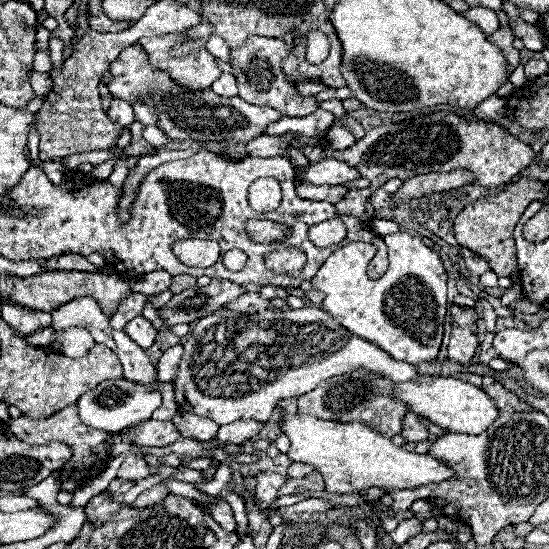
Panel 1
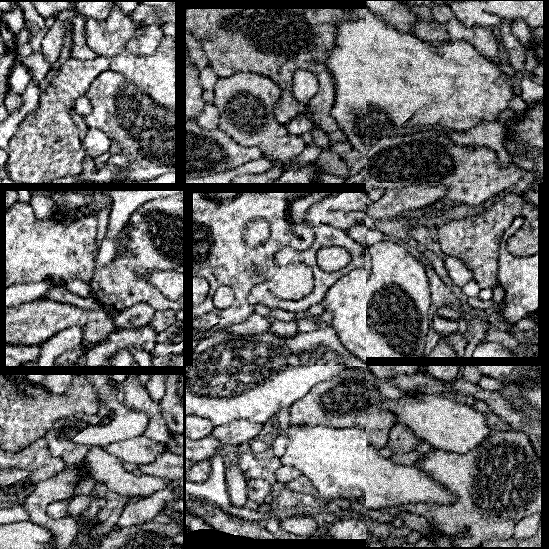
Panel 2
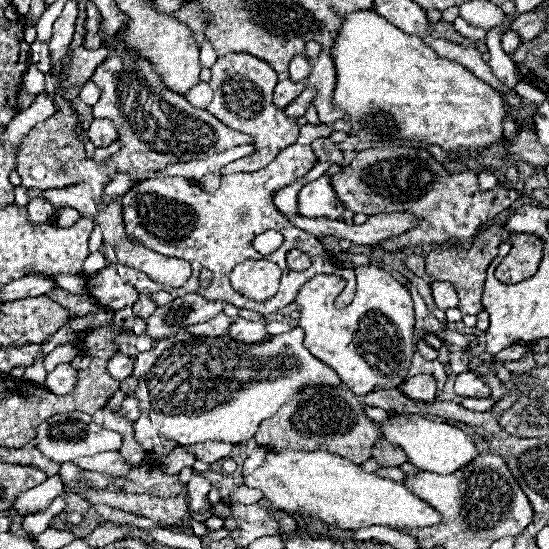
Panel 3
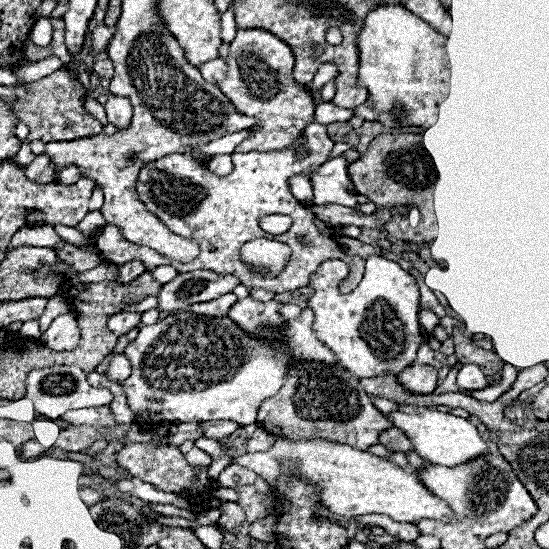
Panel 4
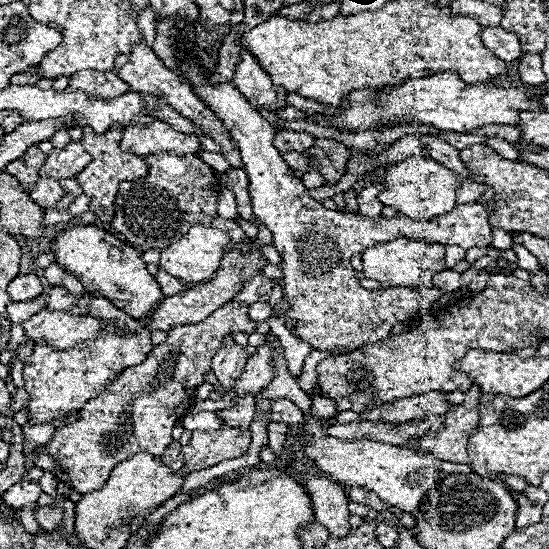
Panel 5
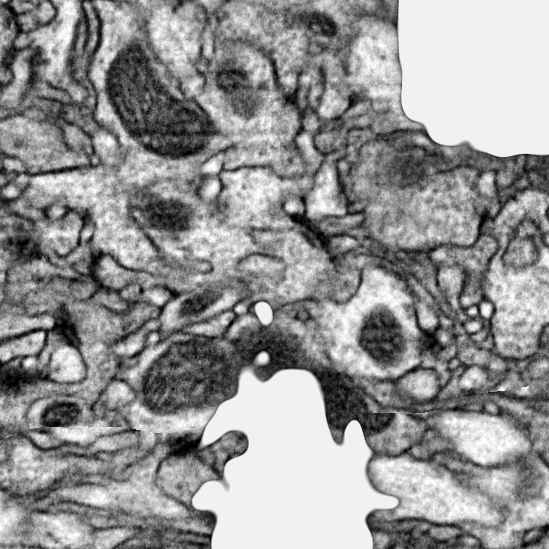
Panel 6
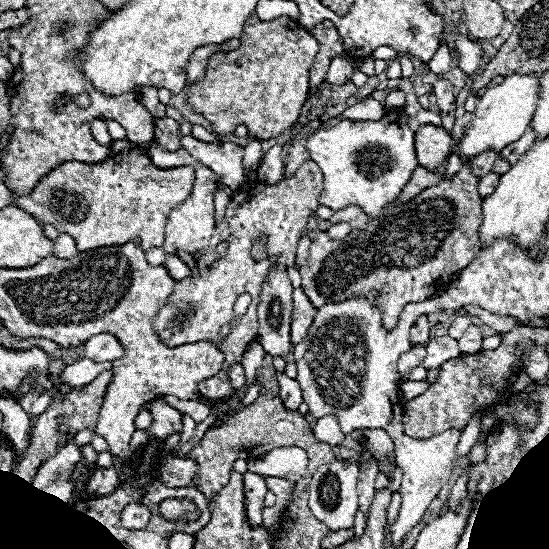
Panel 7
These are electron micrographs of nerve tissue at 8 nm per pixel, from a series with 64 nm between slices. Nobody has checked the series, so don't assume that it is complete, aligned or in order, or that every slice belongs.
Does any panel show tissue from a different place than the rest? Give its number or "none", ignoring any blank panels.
5

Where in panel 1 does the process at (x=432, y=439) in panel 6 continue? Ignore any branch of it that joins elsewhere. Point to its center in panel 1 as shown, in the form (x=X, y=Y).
(x=415, y=432)

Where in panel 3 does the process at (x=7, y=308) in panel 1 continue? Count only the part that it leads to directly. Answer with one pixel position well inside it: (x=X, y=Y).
(x=5, y=360)

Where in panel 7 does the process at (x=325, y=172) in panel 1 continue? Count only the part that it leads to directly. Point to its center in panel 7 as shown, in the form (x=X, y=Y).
(x=225, y=158)

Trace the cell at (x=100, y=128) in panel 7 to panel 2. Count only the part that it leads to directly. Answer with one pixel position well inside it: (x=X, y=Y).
(x=303, y=124)

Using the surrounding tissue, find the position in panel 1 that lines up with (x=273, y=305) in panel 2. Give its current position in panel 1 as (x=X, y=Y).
(x=268, y=282)

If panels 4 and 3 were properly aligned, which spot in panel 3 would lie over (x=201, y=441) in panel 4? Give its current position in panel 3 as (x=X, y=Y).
(x=200, y=461)

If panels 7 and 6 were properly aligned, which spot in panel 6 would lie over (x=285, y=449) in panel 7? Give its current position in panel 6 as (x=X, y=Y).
(x=79, y=358)

